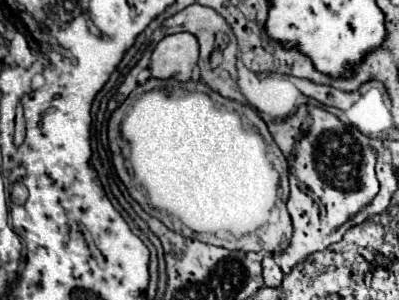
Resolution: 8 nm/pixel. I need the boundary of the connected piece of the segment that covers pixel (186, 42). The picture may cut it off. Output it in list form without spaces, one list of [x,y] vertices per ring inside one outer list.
[[[175,33],[163,37],[153,49],[151,73],[157,79],[177,79],[189,81],[191,71],[199,59],[199,43],[193,33]]]

